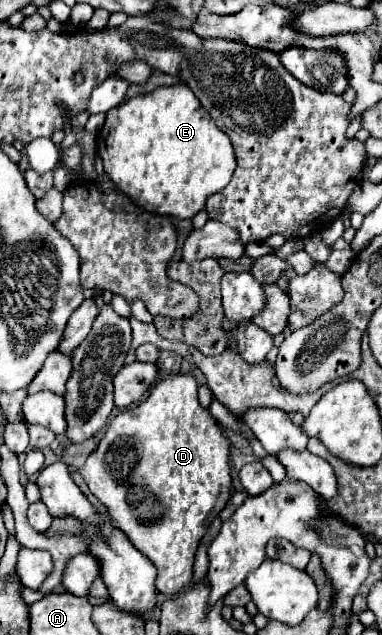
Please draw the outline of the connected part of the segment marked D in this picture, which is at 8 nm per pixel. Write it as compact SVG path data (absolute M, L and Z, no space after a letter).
M170 375L166 379L162 379L160 383L154 385L152 393L148 395L148 399L144 399L140 405L134 405L130 407L128 411L122 411L118 413L118 417L114 417L106 429L106 435L102 437L102 441L98 443L96 451L88 457L84 469L80 471L86 485L90 487L90 493L108 509L114 525L128 535L128 539L132 541L132 545L142 553L146 555L154 567L158 569L158 579L156 579L156 589L166 593L166 595L176 595L180 593L182 589L190 587L192 583L192 567L194 567L194 555L196 555L196 549L198 549L198 543L200 539L206 535L212 519L224 509L226 505L226 499L228 499L228 491L230 491L230 483L232 483L232 477L230 477L230 443L220 427L218 427L218 421L210 415L208 409L204 409L200 403L198 403L198 383L194 381L192 375Z

